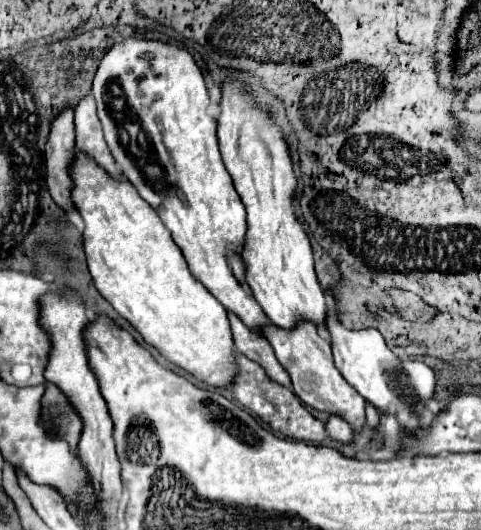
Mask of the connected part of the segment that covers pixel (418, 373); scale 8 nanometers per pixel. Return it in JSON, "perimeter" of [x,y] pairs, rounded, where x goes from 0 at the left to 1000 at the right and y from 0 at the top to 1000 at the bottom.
{"perimeter":[[[682,587],[682,628],[690,636],[690,666],[694,685],[711,711],[765,757],[782,768],[790,783],[811,779],[811,764],[819,764],[819,783],[832,798],[832,806],[848,821],[865,821],[869,809],[890,806],[902,798],[906,779],[898,779],[886,760],[902,749],[906,734],[906,704],[898,692],[890,692],[877,681],[836,681],[827,677],[802,651],[798,636],[782,621],[753,621],[753,625],[728,625],[707,613],[699,602],[699,591]]]}

